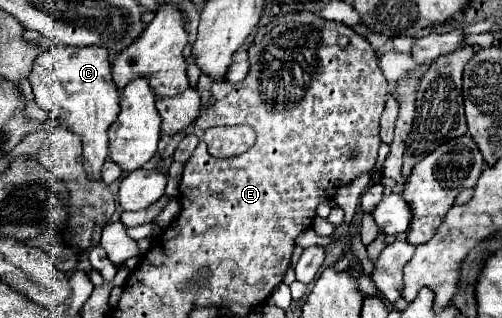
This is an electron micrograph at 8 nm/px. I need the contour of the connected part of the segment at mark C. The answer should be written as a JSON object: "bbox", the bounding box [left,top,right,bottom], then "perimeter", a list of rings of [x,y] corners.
{"bbox":[29,44,119,182],"perimeter":[[[49,44],[29,72],[29,82],[33,86],[33,100],[37,106],[47,110],[51,118],[73,130],[83,140],[83,168],[93,182],[101,180],[101,166],[109,156],[107,148],[107,128],[115,122],[119,114],[117,86],[111,78],[109,54],[103,46],[59,46]]]}

